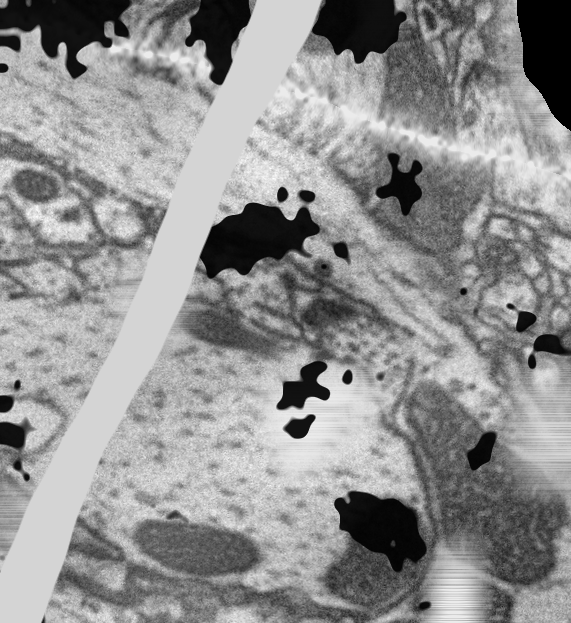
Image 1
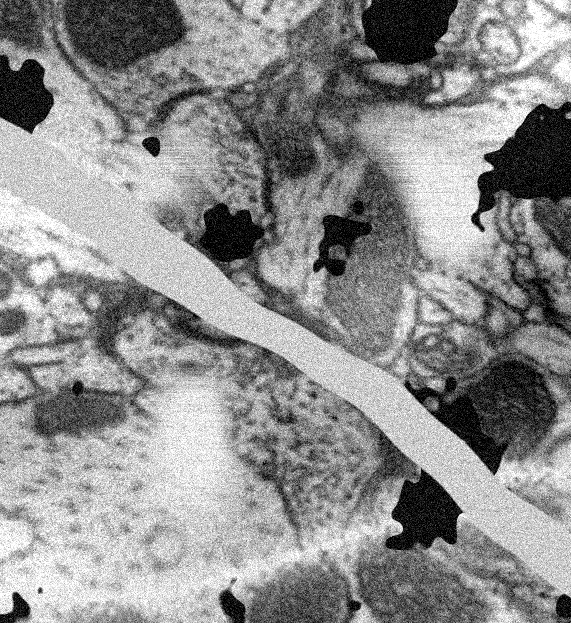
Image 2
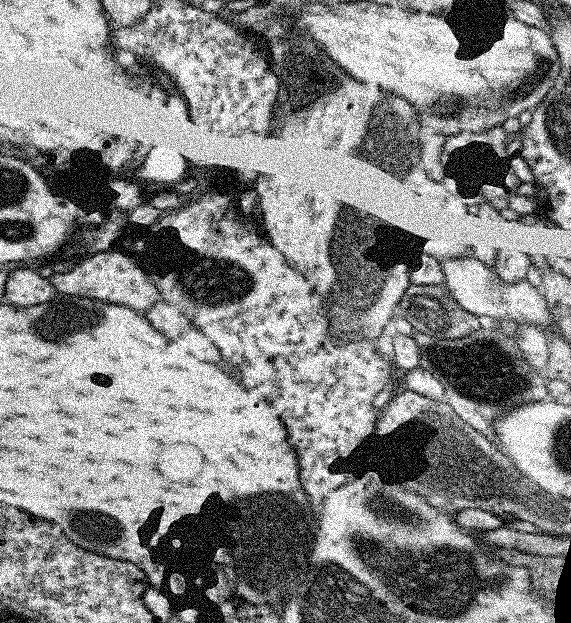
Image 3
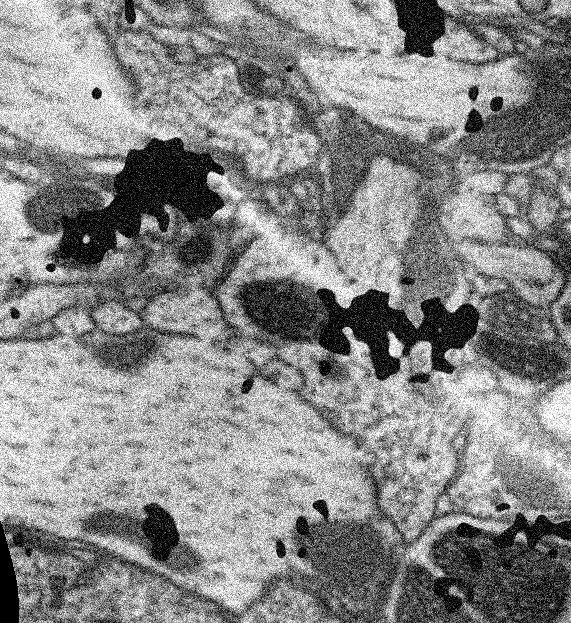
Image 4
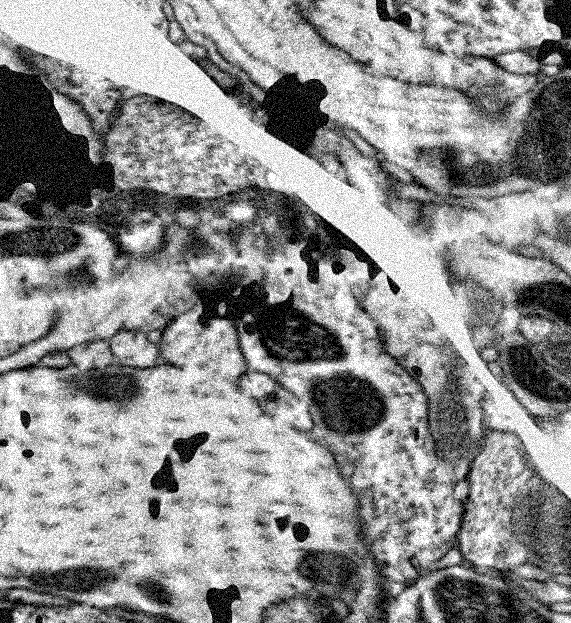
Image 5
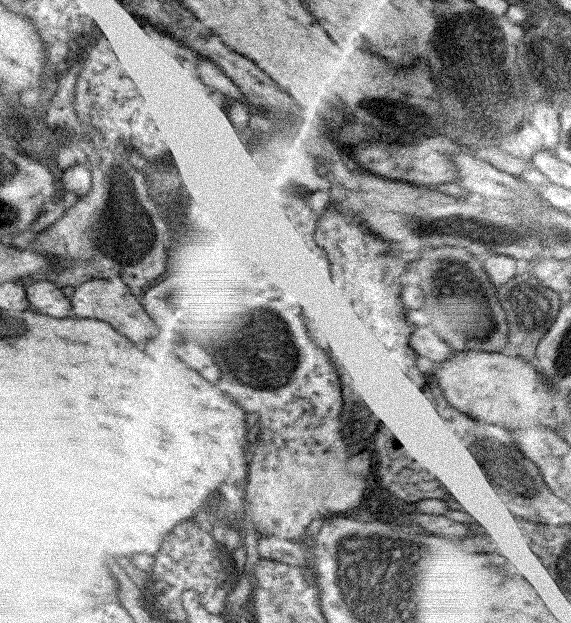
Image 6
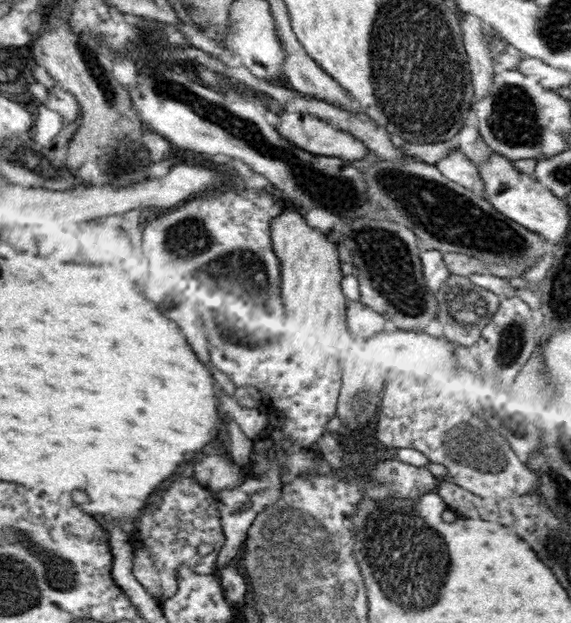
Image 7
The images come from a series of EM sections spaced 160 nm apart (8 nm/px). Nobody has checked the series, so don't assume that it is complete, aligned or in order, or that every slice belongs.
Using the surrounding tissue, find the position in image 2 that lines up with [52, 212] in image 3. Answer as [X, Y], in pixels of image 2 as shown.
[24, 301]

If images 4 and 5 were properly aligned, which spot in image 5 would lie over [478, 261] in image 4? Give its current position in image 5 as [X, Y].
[532, 288]

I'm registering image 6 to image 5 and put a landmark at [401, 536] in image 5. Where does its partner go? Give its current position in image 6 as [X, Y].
[310, 490]

